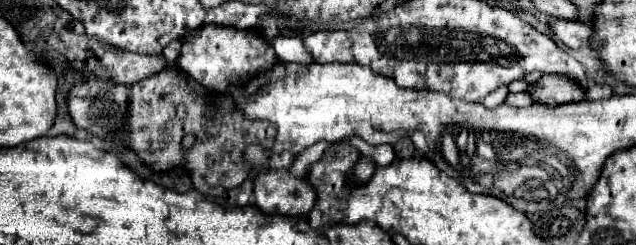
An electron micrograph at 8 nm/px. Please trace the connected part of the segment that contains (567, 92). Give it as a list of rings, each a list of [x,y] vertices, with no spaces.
[[[544,75],[538,83],[530,85],[528,93],[536,103],[546,105],[562,105],[586,99],[586,91],[582,91],[574,79],[562,79],[562,75]]]

